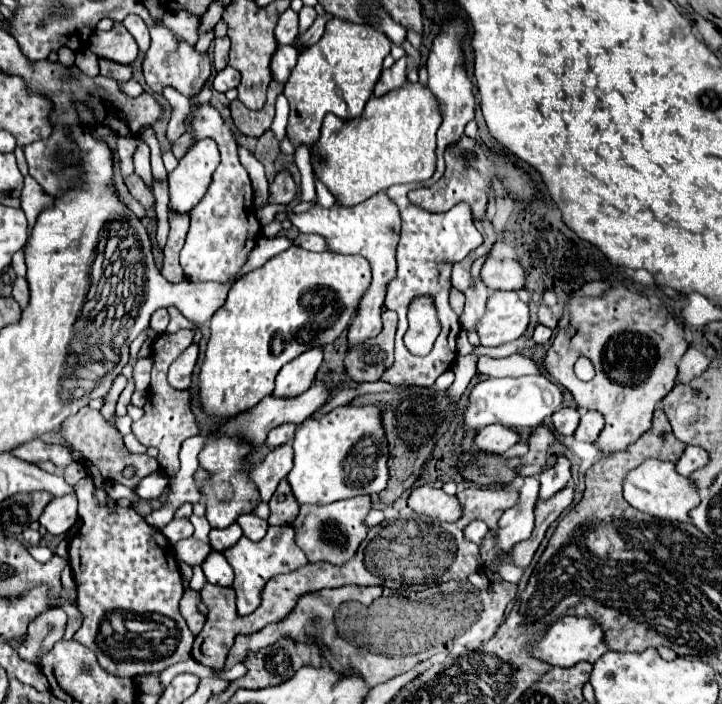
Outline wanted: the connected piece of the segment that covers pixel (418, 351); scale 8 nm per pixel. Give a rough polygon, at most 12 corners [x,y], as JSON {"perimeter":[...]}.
{"perimeter":[[428,296],[414,298],[408,310],[406,348],[426,356],[440,334]]}

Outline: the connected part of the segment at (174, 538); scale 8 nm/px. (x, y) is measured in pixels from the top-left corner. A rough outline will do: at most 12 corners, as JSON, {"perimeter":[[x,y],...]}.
{"perimeter":[[176,518],[162,528],[162,534],[176,544],[190,538],[194,528],[188,520]]}

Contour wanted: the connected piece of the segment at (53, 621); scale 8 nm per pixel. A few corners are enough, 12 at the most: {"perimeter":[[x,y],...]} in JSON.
{"perimeter":[[50,606],[28,626],[18,656],[38,662],[62,638],[66,612]]}

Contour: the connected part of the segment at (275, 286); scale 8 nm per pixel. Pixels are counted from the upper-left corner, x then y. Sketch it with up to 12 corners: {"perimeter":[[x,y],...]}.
{"perimeter":[[300,246],[244,274],[210,320],[200,402],[234,418],[332,344],[362,256]]}

